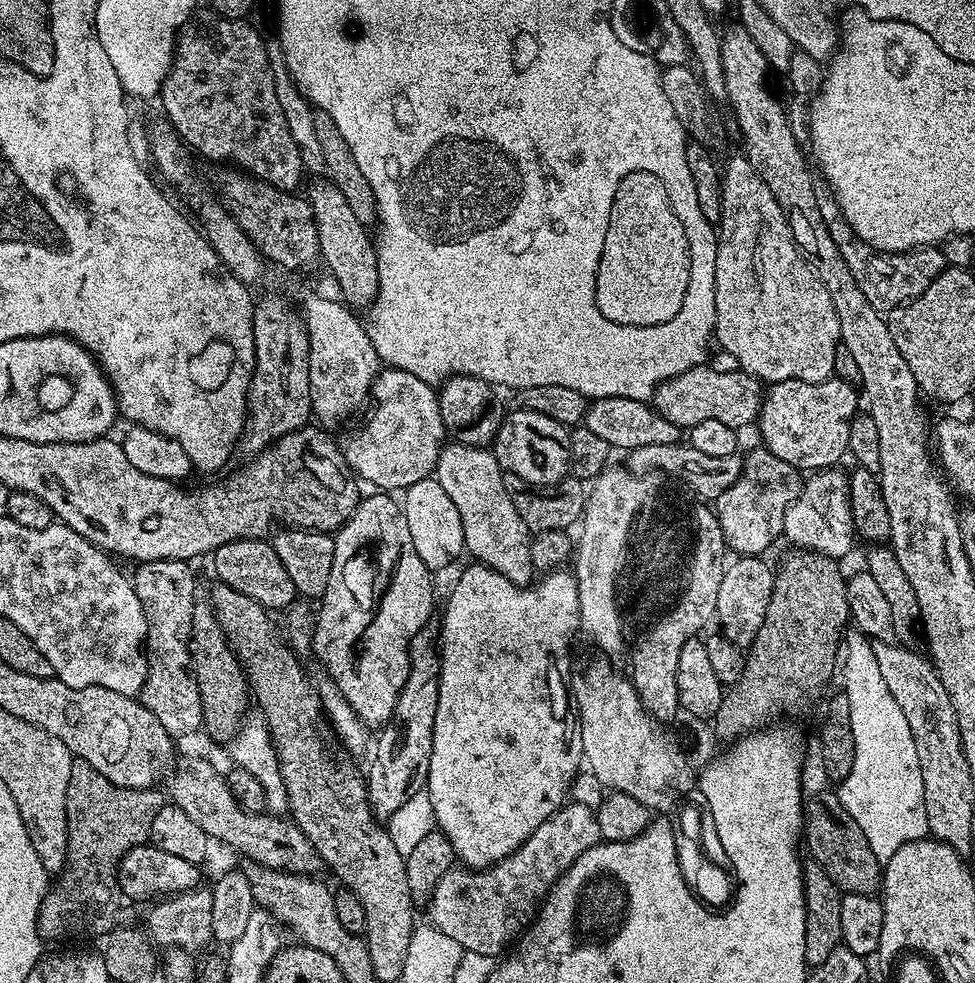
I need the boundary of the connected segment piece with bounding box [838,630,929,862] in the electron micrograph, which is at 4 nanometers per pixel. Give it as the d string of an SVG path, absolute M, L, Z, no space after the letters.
M855 630L844 633L842 641L842 659L838 664L839 679L844 679L842 695L850 698L850 727L854 730L854 766L850 774L839 785L838 795L844 809L858 822L862 834L866 834L866 842L870 842L870 850L882 862L887 862L915 840L923 840L929 835L926 822L926 806L922 790L922 766L918 766L918 750L914 750L914 734L910 734L910 726L906 723L906 714L902 714L902 706L886 690L886 682L878 670L878 658L874 658L873 641Z

